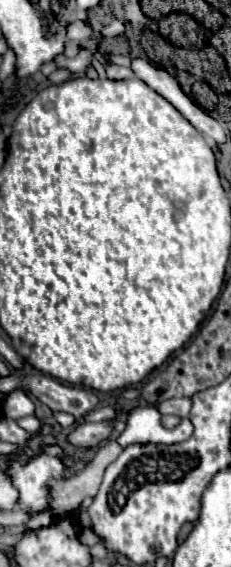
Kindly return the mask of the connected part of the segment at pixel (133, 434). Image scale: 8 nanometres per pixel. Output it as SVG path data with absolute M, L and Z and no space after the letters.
M136 406L128 412L126 428L116 442L120 446L130 444L178 444L192 436L192 422L182 418L176 428L164 428L160 424L160 412L154 406Z

